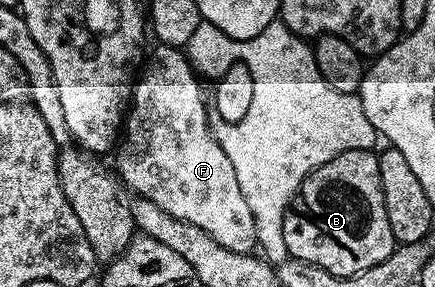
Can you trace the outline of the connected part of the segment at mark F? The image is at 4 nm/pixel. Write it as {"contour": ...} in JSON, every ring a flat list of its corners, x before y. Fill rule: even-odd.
{"contour":[[161,44,155,47,151,54,149,51,134,84,124,133,116,147,117,177,127,191,135,190,133,193,137,197,147,198,152,204,164,208,164,212,176,216,176,220,196,224,196,228,212,236,216,244,237,254,251,253,258,240,258,226,254,222,252,208,248,208,248,200,244,200,244,192,240,192,236,168,232,168,232,160,228,160,224,148,220,148,214,138,208,113,208,98,207,95,206,98,202,95,199,75,179,47]]}

